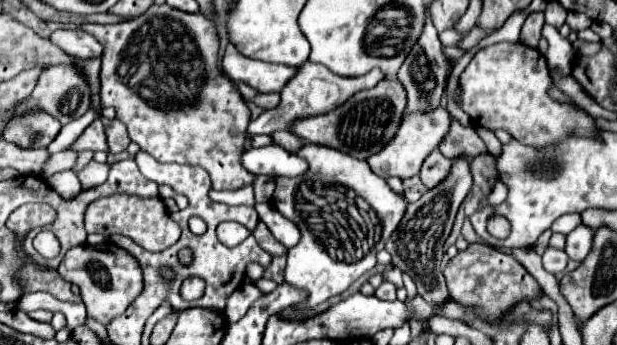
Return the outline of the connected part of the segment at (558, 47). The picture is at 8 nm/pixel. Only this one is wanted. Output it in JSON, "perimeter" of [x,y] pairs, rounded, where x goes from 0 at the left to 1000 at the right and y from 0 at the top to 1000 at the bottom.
{"perimeter":[[[882,70],[878,81],[878,104],[888,116],[891,139],[885,151],[885,174],[891,203],[898,209],[898,197],[904,197],[914,220],[924,220],[924,197],[927,197],[927,174],[930,174],[930,145],[924,116],[917,116],[901,81]]]}

